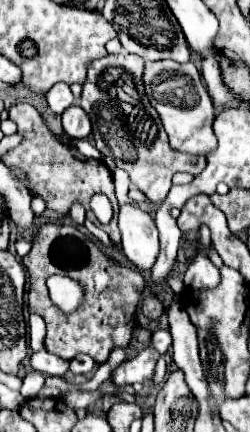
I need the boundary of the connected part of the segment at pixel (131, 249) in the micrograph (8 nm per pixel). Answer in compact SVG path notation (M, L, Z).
M122 206L118 216L122 250L138 270L150 270L158 258L158 230L150 214L134 206Z

